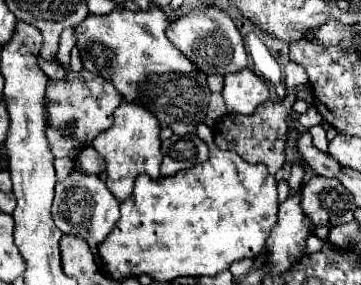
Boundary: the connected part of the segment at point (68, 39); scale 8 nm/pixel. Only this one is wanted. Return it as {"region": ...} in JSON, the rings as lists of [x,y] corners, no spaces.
{"region":[[[66,28],[60,37],[57,59],[64,70],[68,70],[71,62],[71,51],[76,44],[74,29]]]}

